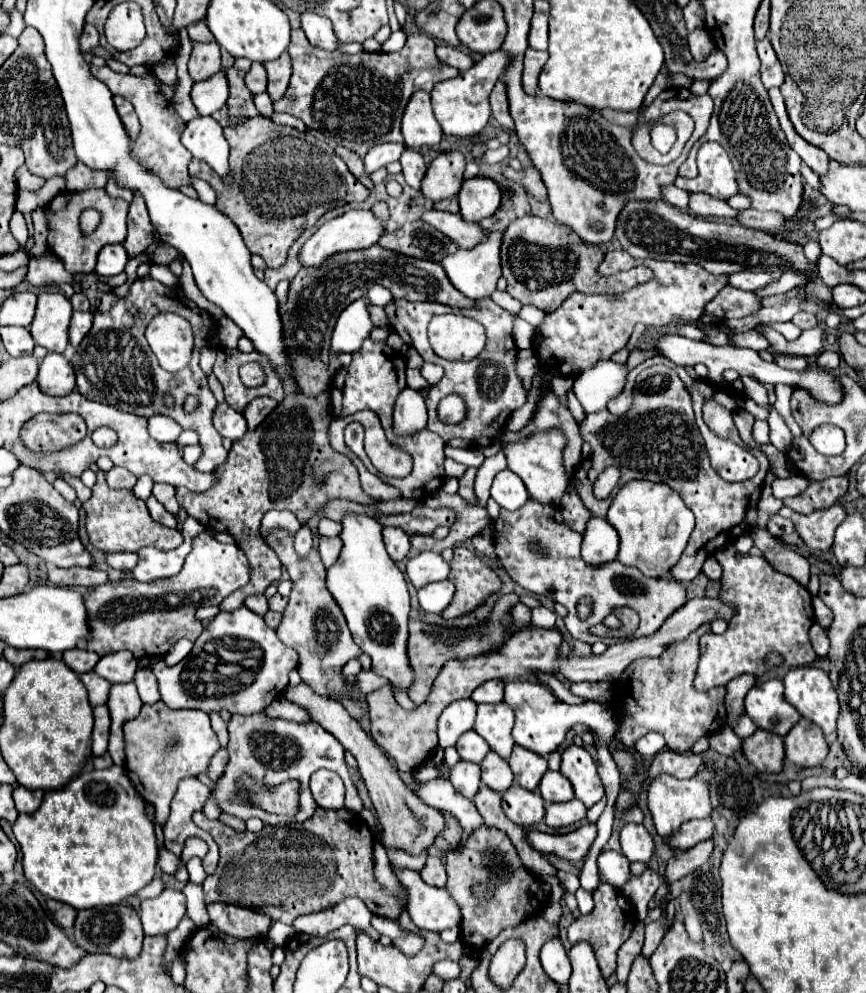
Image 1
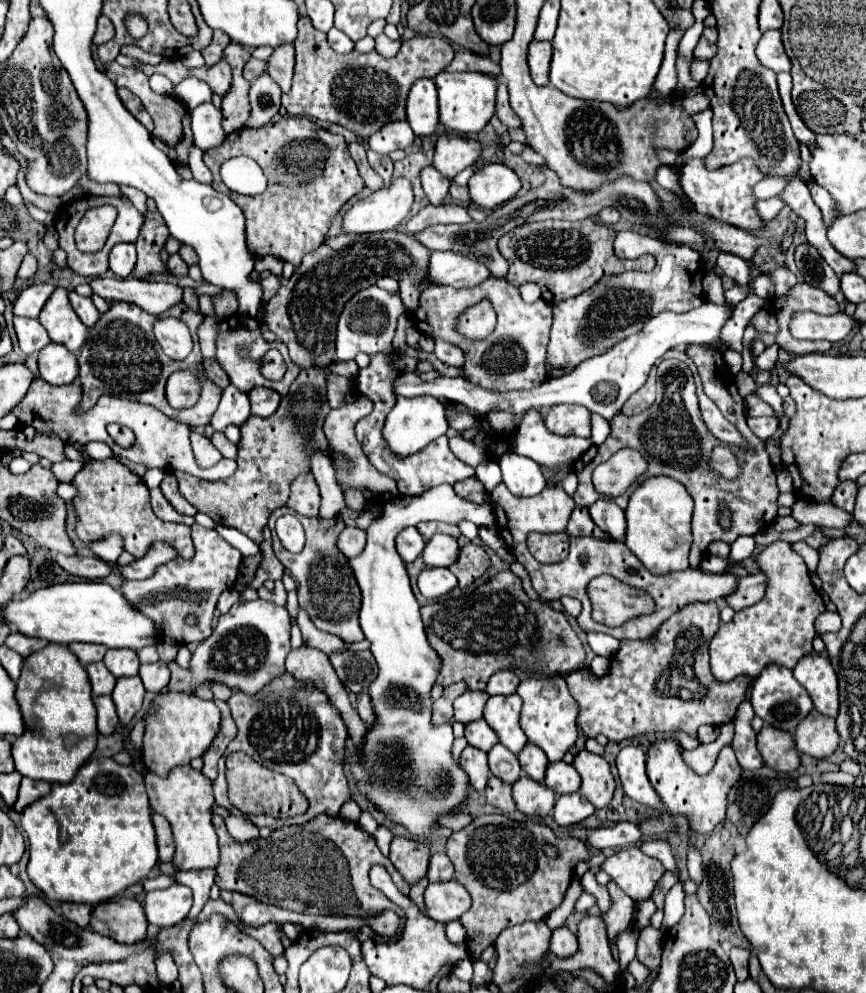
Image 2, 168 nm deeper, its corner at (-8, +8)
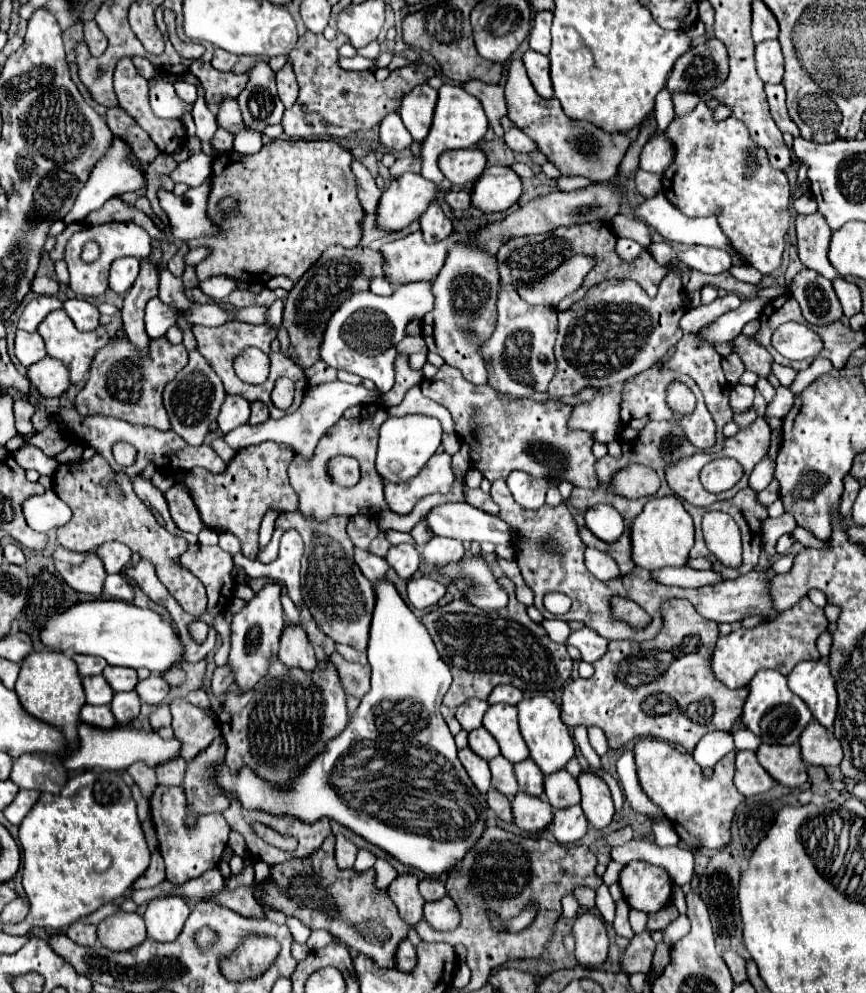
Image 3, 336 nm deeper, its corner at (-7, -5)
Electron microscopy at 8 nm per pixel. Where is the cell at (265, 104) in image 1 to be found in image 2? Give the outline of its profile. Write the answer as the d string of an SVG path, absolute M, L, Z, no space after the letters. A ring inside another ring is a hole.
M262 74L252 82L250 88L250 106L252 106L252 116L246 126L264 126L272 120L272 116L278 114L280 110L280 86L268 76Z

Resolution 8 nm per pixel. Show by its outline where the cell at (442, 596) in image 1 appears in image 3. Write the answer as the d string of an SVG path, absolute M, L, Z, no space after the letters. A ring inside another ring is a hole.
M431 577L411 579L407 583L407 597L415 609L427 609L445 595L445 585Z

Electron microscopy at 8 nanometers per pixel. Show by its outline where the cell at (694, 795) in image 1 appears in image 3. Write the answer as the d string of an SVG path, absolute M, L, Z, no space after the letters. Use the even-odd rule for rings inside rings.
M639 739L635 743L635 765L639 785L643 793L655 803L671 821L677 835L693 849L721 849L731 841L731 821L735 809L745 797L733 785L735 751L727 753L713 769L711 777L705 777L691 753L679 751L675 745L657 739Z

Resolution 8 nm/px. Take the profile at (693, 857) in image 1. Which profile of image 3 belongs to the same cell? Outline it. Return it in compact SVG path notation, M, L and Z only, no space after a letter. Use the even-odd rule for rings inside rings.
M669 902L669 905L665 905L661 911L657 913L651 913L647 917L647 931L663 931L671 921L675 921L679 917L677 909L672 902Z

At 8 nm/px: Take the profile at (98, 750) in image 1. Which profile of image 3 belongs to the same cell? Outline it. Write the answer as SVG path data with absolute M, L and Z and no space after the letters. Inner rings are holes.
M85 705L79 713L83 723L93 723L97 727L115 727L115 717L109 705Z

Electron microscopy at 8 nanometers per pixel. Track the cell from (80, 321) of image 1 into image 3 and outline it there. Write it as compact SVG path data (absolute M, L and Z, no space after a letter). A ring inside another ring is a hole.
M73 297L63 303L63 309L73 319L73 323L79 331L91 331L91 329L99 327L99 311L93 303Z

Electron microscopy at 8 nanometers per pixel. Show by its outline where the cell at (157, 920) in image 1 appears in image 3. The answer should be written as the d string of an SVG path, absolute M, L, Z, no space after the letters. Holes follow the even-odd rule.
M155 897L143 915L147 935L155 941L175 941L189 911L189 905L179 897Z

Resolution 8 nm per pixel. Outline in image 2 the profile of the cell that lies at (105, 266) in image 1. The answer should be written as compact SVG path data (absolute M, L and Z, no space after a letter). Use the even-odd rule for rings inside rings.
M116 244L110 252L110 270L118 278L128 278L136 264L136 248L134 244Z

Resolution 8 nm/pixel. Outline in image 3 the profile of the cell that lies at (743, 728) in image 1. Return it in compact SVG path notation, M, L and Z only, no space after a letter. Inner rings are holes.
M749 729L735 731L733 733L733 739L735 739L735 749L737 751L757 751L757 747L761 745Z

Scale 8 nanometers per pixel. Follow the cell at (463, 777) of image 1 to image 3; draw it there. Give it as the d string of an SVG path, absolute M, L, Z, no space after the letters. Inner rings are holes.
M465 747L465 749L459 751L459 759L461 759L463 767L467 769L469 777L473 779L475 787L477 787L481 793L487 793L487 789L491 787L491 773L489 773L487 761L481 759L479 755L475 755L469 747Z

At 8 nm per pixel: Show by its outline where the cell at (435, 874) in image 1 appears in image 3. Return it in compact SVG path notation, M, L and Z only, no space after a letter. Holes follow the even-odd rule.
M423 879L419 883L419 893L423 895L425 901L439 901L439 899L443 899L447 895L445 885L441 881L437 881L437 879Z

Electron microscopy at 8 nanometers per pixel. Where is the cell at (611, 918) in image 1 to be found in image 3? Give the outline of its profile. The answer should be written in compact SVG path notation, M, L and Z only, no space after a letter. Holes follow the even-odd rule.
M619 901L617 903L617 911L615 911L615 921L613 921L613 929L619 937L625 937L625 939L633 939L633 929L629 927L629 921L627 921L627 915L629 915L629 907L625 901Z

